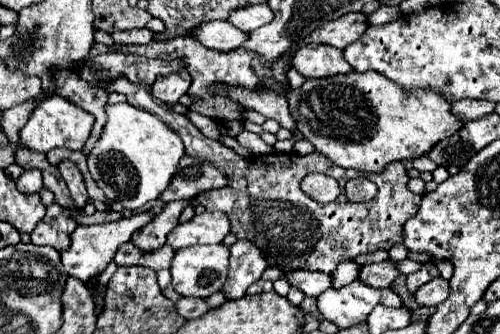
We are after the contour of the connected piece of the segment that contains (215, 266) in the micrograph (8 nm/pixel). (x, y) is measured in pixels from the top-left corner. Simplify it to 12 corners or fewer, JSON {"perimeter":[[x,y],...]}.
{"perimeter":[[224,243],[176,251],[172,285],[210,297],[228,277]]}

